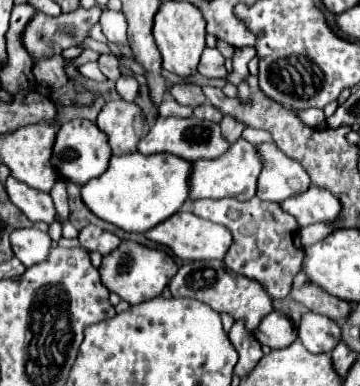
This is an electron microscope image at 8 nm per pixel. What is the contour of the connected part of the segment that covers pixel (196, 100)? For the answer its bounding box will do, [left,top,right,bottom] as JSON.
[171,83,205,107]

